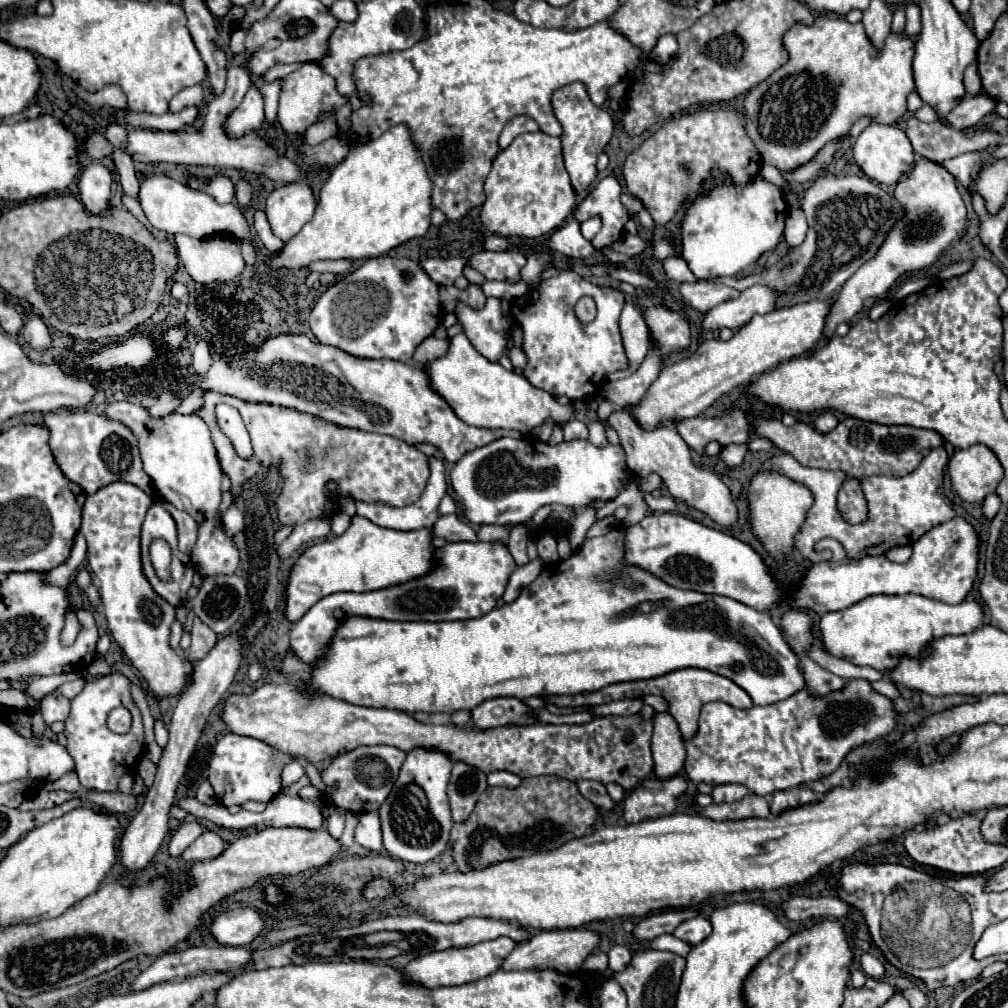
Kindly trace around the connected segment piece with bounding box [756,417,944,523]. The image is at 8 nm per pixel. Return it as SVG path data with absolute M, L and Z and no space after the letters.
M844 417L838 427L826 435L816 433L806 423L796 423L794 427L784 427L776 419L760 419L756 423L756 433L760 437L770 439L778 449L790 453L800 465L804 467L818 467L818 469L840 469L848 473L848 483L842 485L838 497L838 509L848 523L862 523L868 513L867 502L858 479L868 475L892 475L904 477L910 475L922 459L936 447L944 445L940 433L930 429L916 429L910 425L878 425L860 421L854 417Z

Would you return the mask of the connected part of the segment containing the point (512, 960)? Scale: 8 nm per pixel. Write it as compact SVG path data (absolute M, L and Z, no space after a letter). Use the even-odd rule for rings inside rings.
M556 929L556 931L538 931L528 941L520 943L502 963L506 971L526 971L526 969L556 969L560 973L576 973L584 959L600 945L600 935L590 929Z

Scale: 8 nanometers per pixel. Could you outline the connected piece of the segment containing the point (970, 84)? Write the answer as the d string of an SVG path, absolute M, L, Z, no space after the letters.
M972 63L964 71L964 87L966 87L968 95L976 95L976 93L982 91L982 83L980 83L980 77L978 77L978 71L976 71L976 63Z

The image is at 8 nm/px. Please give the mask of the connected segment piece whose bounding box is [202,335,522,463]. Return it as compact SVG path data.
M278 335L250 353L220 357L206 373L202 389L214 389L242 401L292 407L338 427L392 435L406 443L430 443L442 451L448 463L456 463L466 453L500 437L522 437L518 431L466 425L432 389L424 367L392 359L356 359L336 347L314 343L306 335Z

